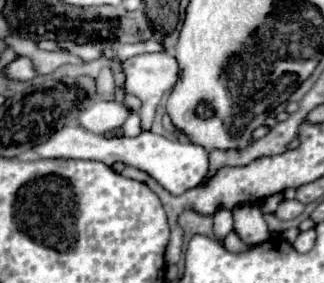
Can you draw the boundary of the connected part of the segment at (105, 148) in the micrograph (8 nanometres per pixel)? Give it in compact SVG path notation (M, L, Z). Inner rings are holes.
M64 127L56 131L46 143L36 147L40 157L60 157L60 159L90 159L112 165L116 161L136 167L150 177L154 177L166 191L172 195L180 195L192 187L196 187L208 171L208 153L204 147L194 145L190 141L166 139L156 133L140 133L136 137L102 137L94 135L82 127Z

